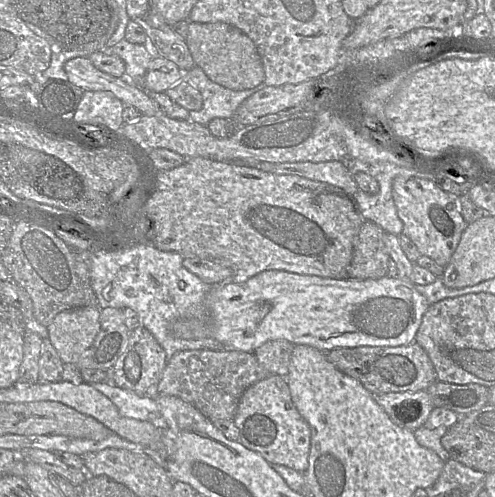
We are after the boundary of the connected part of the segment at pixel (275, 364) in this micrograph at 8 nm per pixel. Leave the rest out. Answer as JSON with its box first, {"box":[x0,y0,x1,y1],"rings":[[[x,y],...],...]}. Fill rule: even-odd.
{"box":[253,340,294,377],"rings":[[[271,340],[255,349],[253,354],[259,364],[270,374],[286,377],[294,346],[287,340]]]}

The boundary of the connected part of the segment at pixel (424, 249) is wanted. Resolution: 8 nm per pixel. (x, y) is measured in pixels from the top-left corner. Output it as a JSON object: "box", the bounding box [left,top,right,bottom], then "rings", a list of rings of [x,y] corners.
{"box":[392,177,468,267],"rings":[[[396,177],[392,182],[392,198],[403,223],[402,234],[410,238],[421,255],[445,267],[468,225],[460,213],[459,197],[443,191],[430,179]]]}

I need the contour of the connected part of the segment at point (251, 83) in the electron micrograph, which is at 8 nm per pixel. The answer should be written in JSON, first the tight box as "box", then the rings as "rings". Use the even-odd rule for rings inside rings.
{"box":[186,22,265,90],"rings":[[[190,22],[186,43],[193,60],[213,82],[232,90],[254,88],[265,80],[263,63],[251,38],[237,27],[224,23]]]}

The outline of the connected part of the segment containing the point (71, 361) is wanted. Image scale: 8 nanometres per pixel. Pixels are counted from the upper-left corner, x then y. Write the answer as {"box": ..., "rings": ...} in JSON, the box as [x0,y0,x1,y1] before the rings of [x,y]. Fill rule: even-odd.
{"box":[47,307,100,365],"rings":[[[80,307],[60,312],[47,326],[49,339],[65,365],[75,365],[100,330],[100,308]]]}

